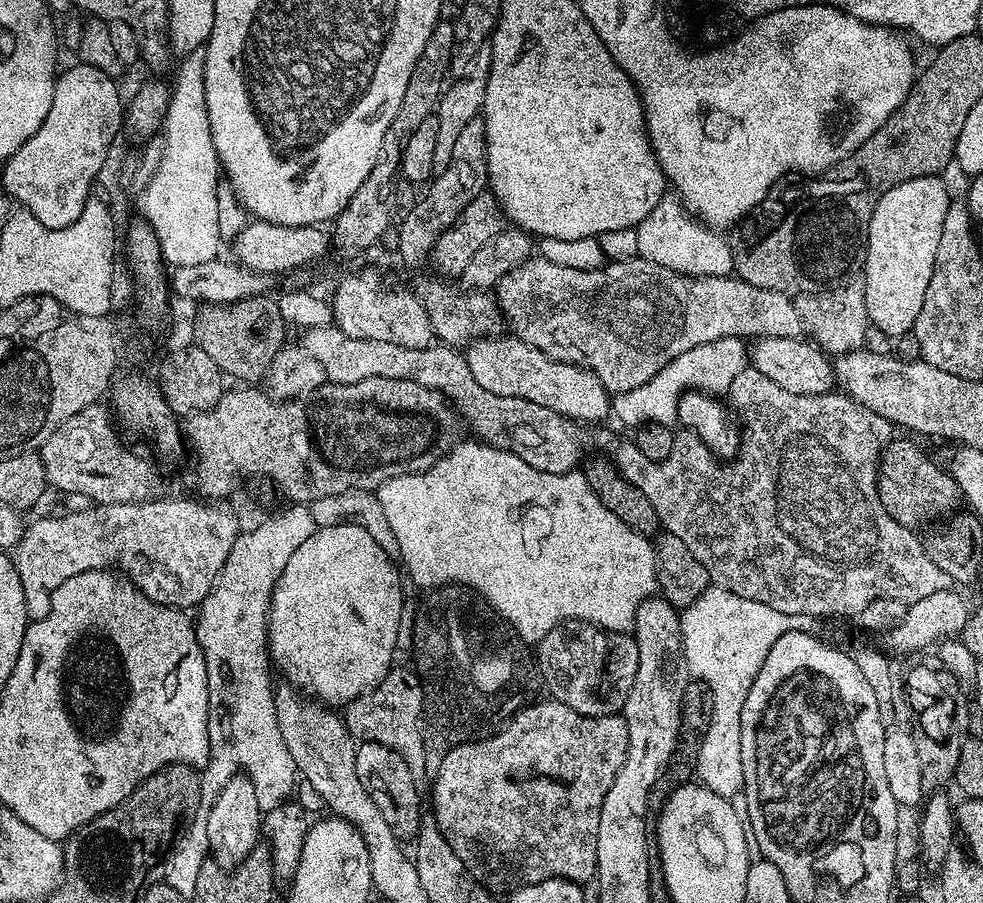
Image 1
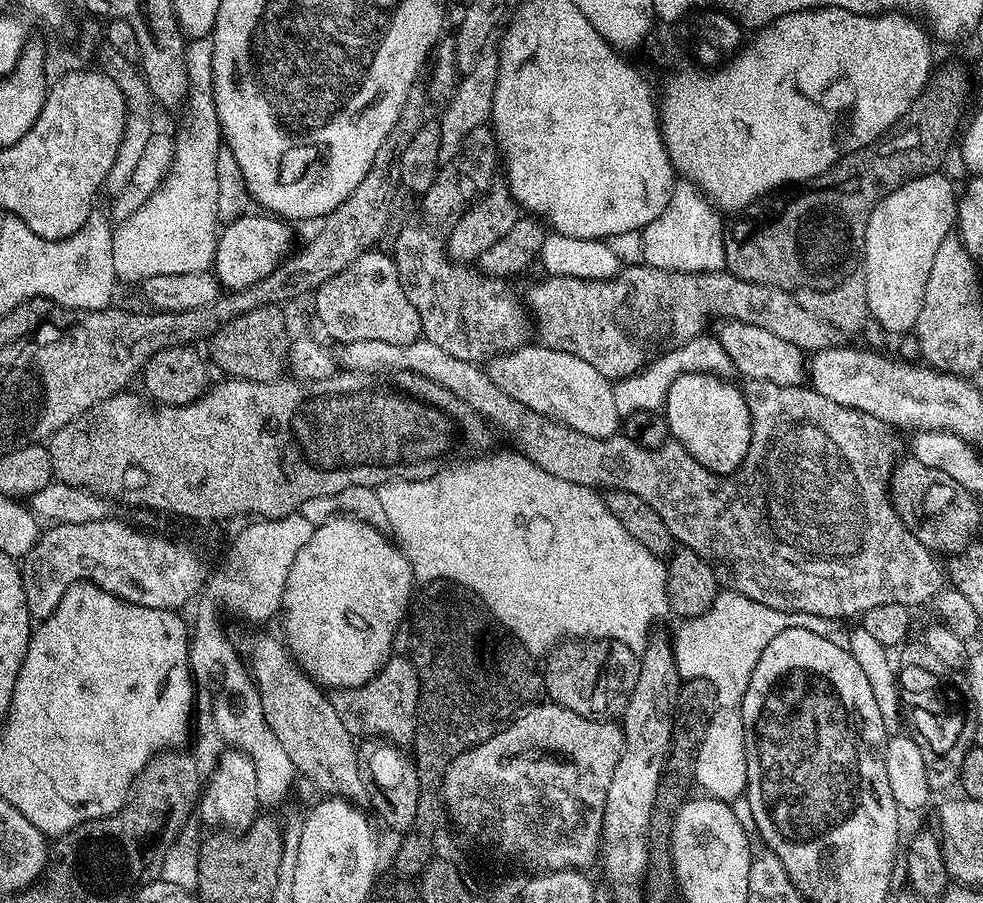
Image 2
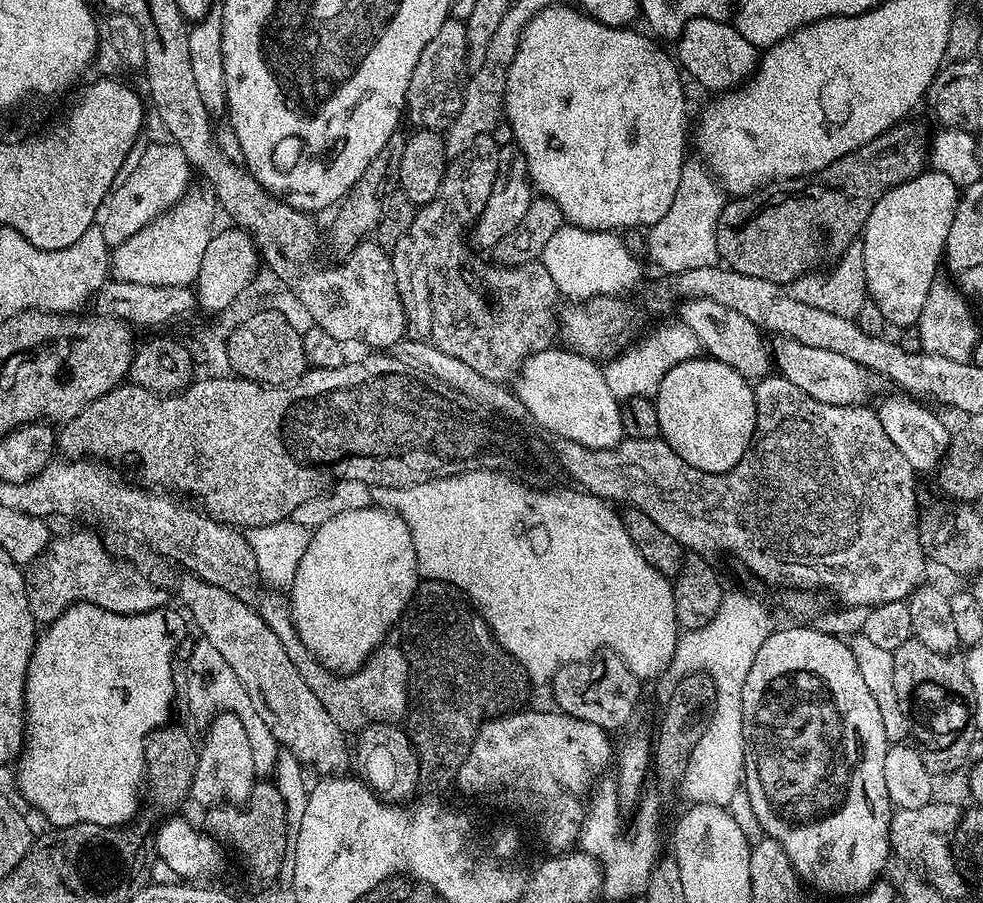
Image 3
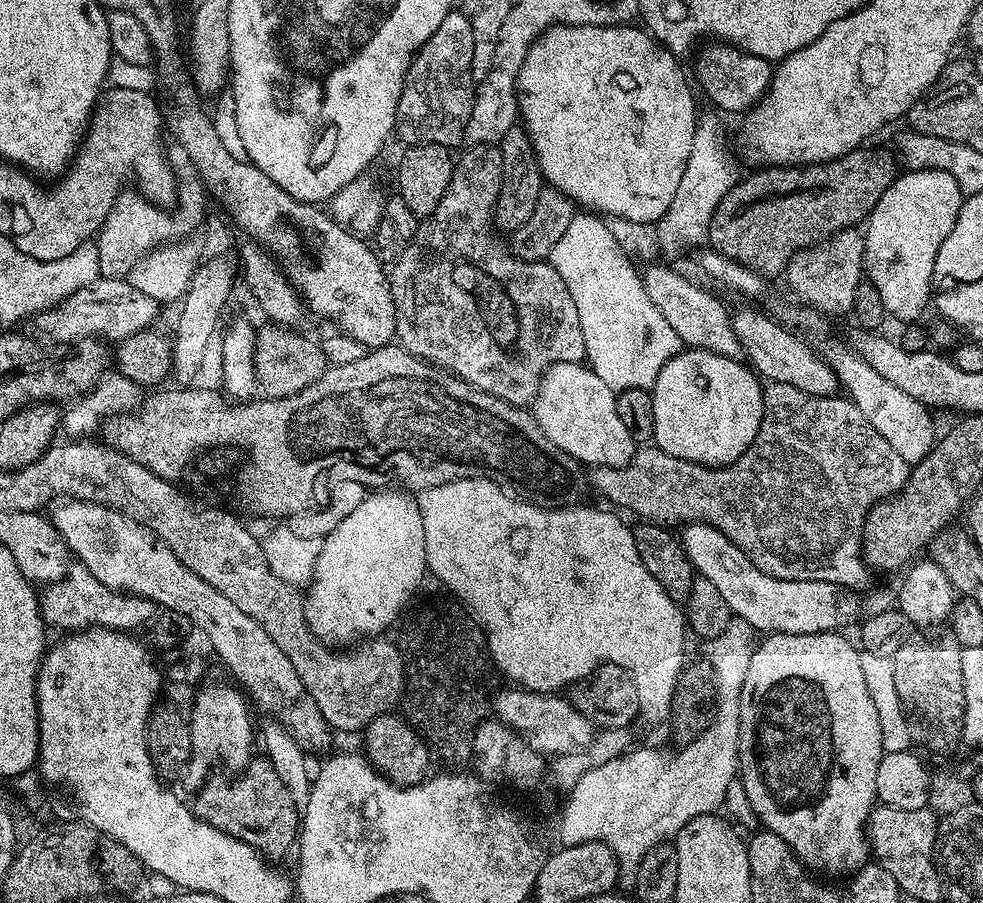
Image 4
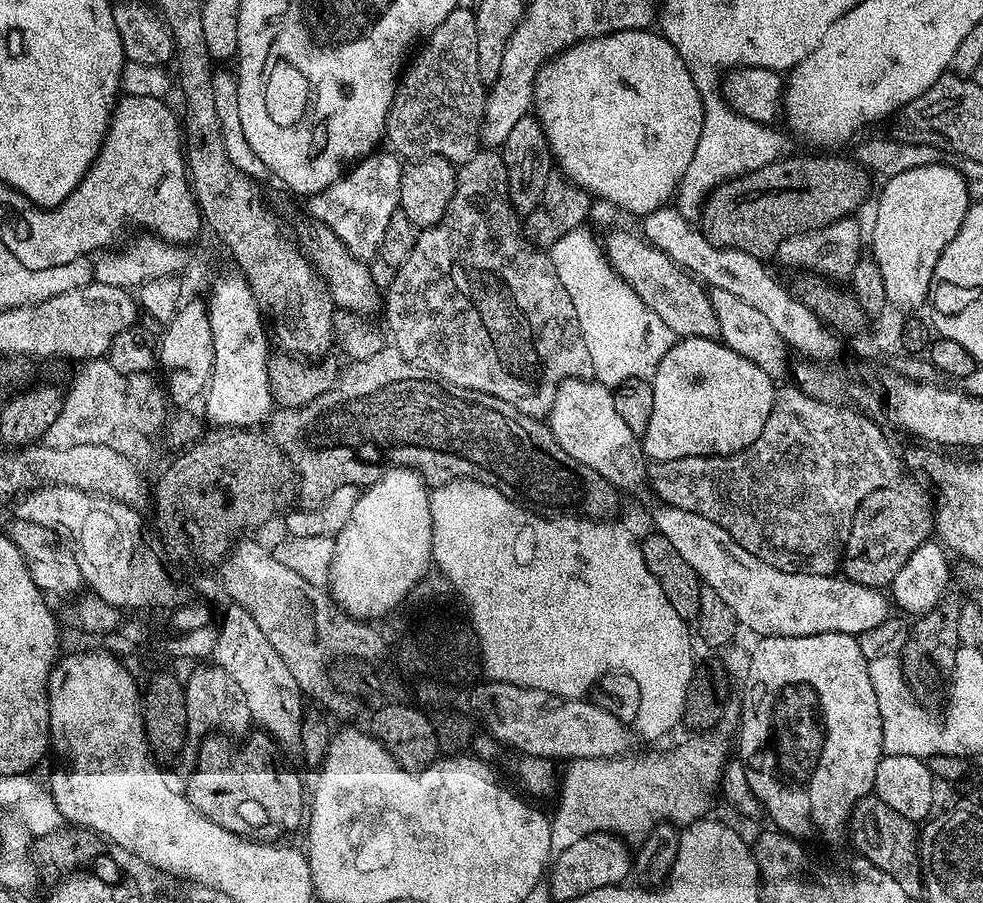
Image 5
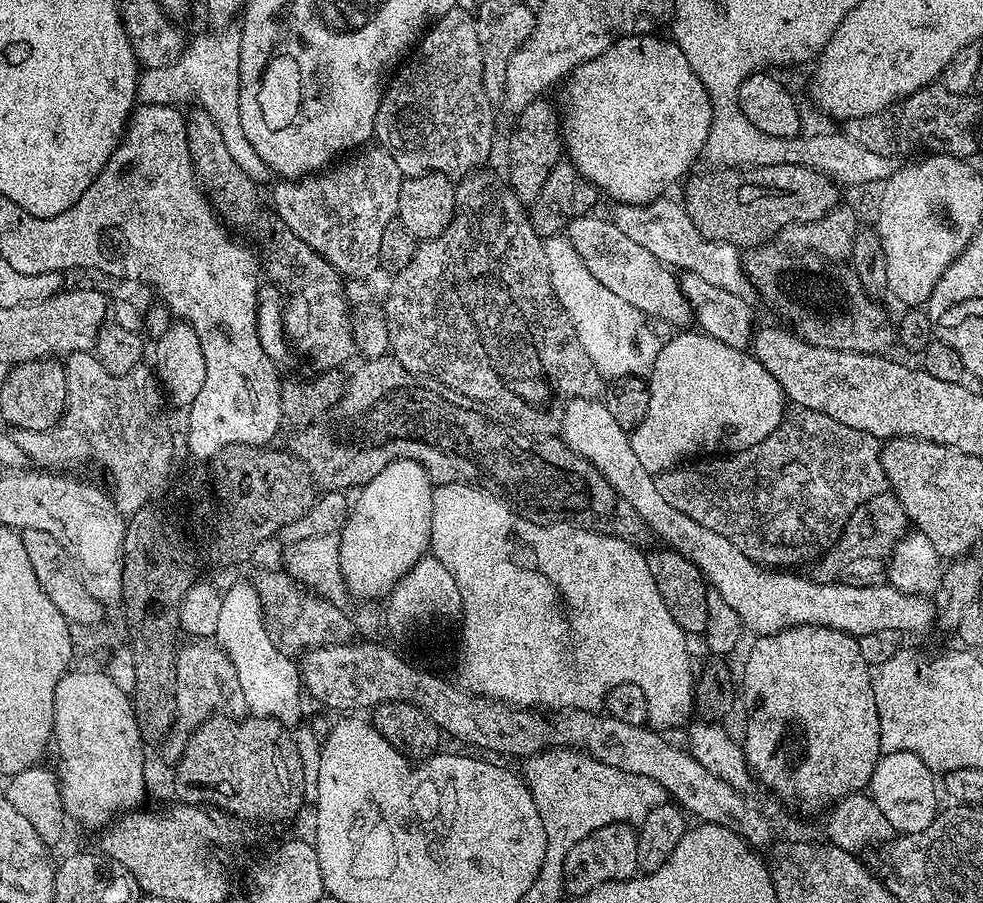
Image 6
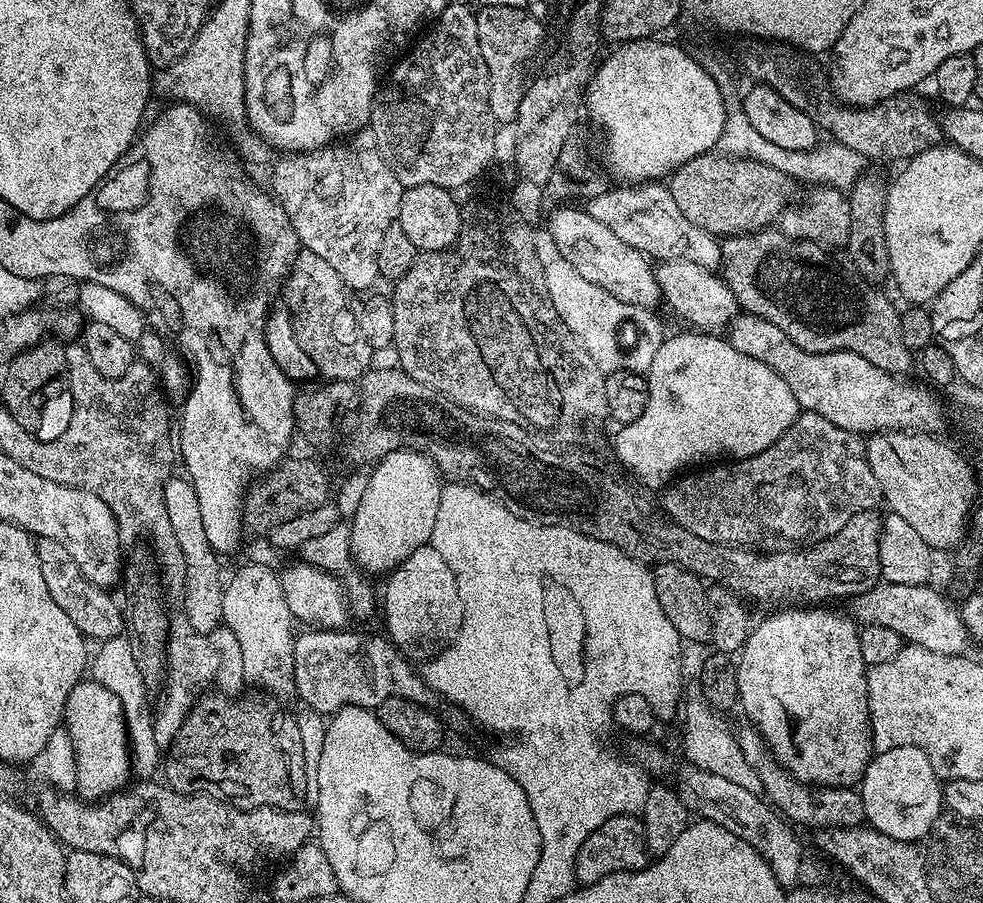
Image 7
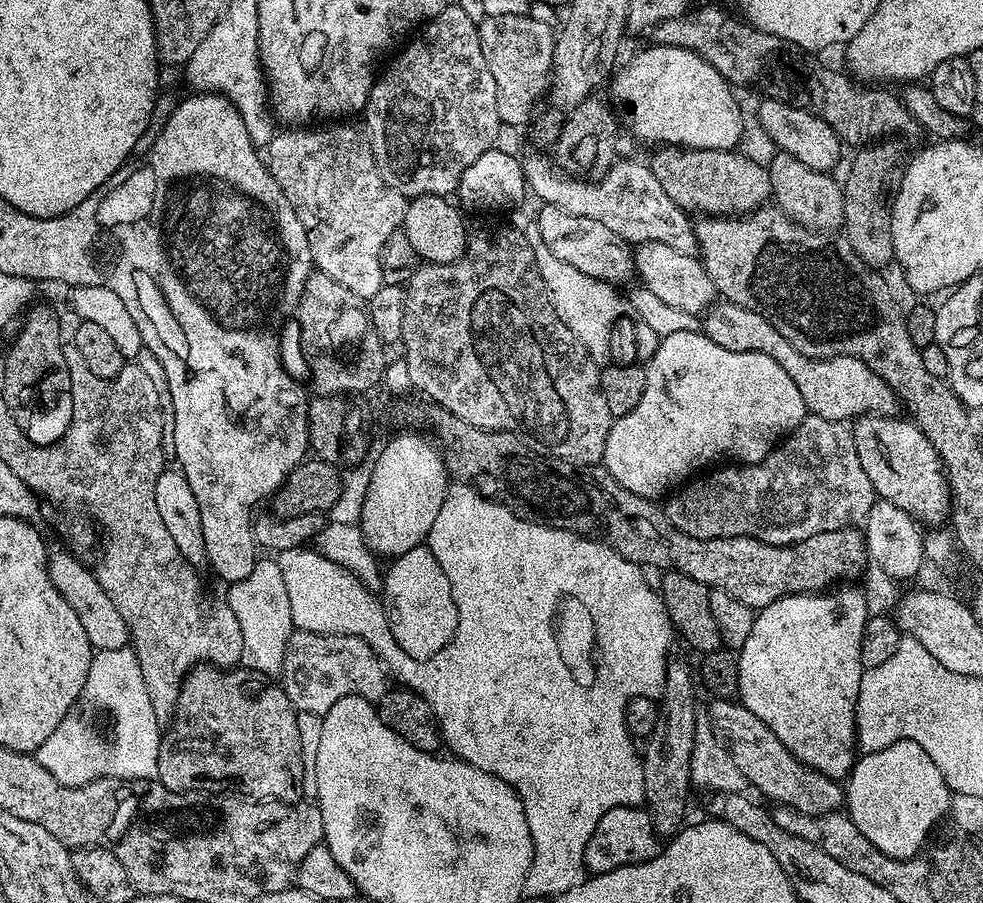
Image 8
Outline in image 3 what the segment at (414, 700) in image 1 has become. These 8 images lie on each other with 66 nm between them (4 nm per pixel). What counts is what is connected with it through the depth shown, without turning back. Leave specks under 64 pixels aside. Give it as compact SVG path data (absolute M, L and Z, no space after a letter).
M264 596L260 601L255 601L254 607L266 626L278 634L278 642L282 642L286 654L290 654L290 662L298 666L298 674L302 674L306 686L310 686L318 702L326 706L326 714L330 714L330 718L334 718L345 733L358 734L371 724L394 724L405 719L408 710L408 662L400 646L381 646L356 672L337 675L314 659L310 650L306 650L292 624L292 609L285 601L283 604L276 596Z

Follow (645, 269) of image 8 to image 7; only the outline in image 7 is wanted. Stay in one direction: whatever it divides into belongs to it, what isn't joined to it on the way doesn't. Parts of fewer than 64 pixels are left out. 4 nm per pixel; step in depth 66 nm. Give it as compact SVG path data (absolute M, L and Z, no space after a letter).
M666 260L657 263L654 271L663 303L668 303L688 323L685 325L705 334L716 334L727 329L733 318L738 315L734 294L713 269L697 266L695 262Z

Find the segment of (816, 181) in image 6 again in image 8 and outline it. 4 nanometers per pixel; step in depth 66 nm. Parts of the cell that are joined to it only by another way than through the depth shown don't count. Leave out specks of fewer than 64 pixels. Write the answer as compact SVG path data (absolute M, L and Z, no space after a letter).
M660 146L650 159L654 178L662 182L662 190L686 214L700 212L704 216L742 216L765 207L772 196L772 183L763 163L743 156L740 150L727 148L690 148Z

